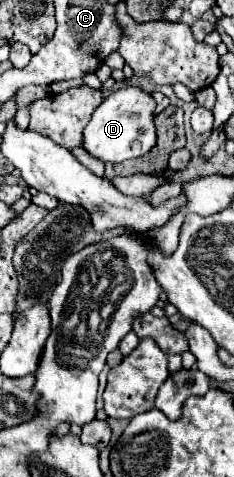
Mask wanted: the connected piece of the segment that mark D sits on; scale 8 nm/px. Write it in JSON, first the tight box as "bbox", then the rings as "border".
{"bbox":[83,88,153,162],"border":[[[121,88],[105,98],[93,112],[93,118],[83,130],[83,148],[97,160],[103,162],[123,162],[129,158],[139,158],[153,148],[153,98],[141,88]]]}

